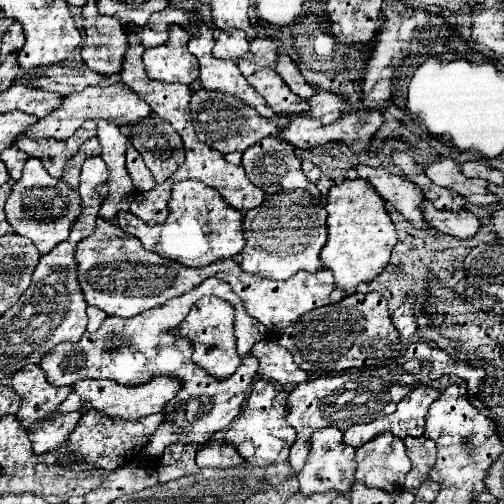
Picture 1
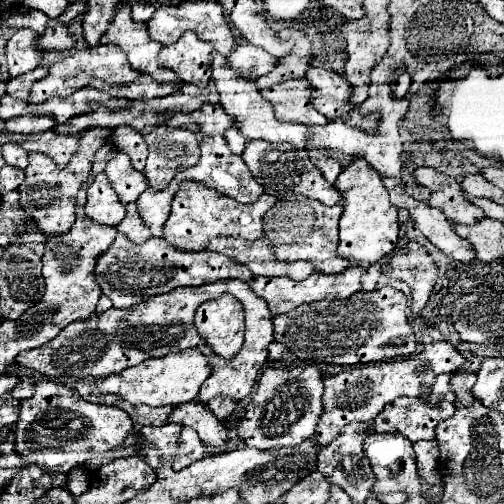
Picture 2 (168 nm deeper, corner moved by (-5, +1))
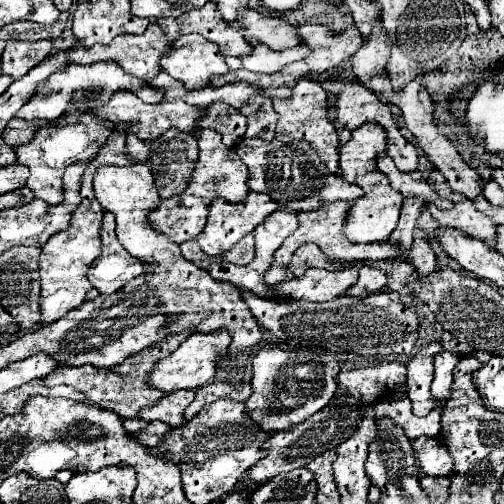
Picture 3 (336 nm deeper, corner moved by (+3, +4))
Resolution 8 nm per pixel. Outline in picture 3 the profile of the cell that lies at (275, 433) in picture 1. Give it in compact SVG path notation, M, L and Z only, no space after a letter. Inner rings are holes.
M264 348L256 354L252 364L252 394L246 400L246 412L250 420L254 420L264 432L292 428L322 410L334 396L336 376L340 372L340 366L332 354L312 352L308 348L298 348L296 352Z

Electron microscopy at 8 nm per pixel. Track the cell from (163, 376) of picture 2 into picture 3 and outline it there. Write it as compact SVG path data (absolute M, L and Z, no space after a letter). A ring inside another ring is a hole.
M220 330L220 332L214 332L214 334L190 334L174 352L172 356L166 356L166 358L160 358L154 366L152 366L152 372L148 372L148 384L162 390L164 394L168 392L174 392L174 390L194 390L194 388L200 388L204 384L208 384L214 374L216 374L216 362L214 358L220 354L220 352L226 352L230 344L230 334L228 330Z

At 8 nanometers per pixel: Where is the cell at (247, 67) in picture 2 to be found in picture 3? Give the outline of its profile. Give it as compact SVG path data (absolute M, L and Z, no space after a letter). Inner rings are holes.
M256 44L256 46L252 48L252 52L246 54L246 56L240 56L240 60L242 60L242 66L244 66L246 70L272 74L272 72L282 70L282 68L288 66L290 62L296 62L296 60L306 58L308 52L310 52L310 48L304 46L304 44L300 44L300 46L296 46L296 48L282 50L282 52L274 52L274 50L270 50L268 46L264 46L264 44Z

